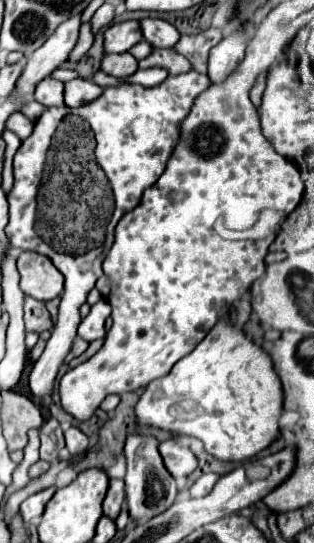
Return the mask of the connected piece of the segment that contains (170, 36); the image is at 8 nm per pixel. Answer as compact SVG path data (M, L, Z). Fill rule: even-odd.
M159 18L141 20L141 28L143 28L143 38L147 38L147 42L157 50L173 48L181 38L181 34L173 24Z

